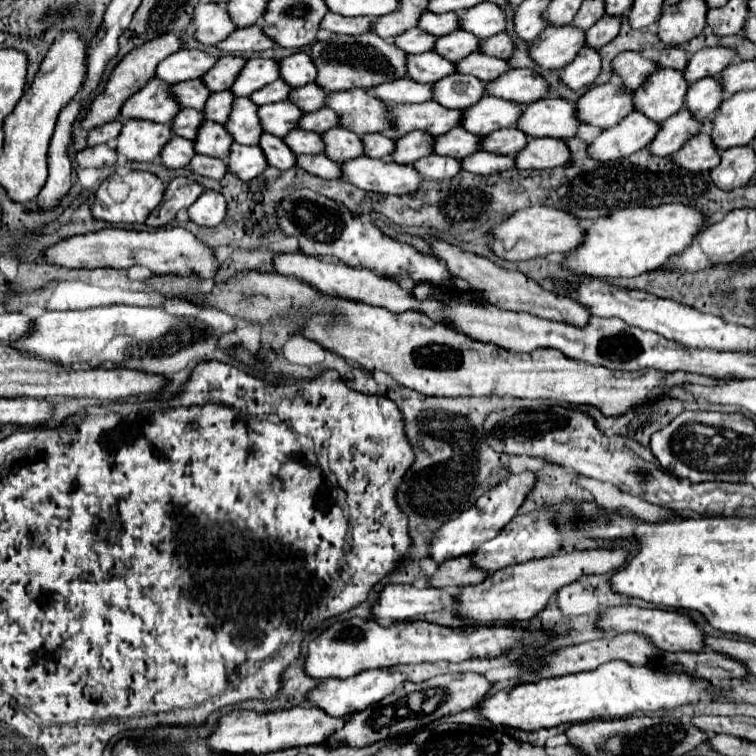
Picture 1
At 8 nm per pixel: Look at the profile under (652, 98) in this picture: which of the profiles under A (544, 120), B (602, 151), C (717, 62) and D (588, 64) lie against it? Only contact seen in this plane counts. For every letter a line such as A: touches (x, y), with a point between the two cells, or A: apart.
A: apart
B: touches (647, 116)
C: touches (685, 78)
D: apart

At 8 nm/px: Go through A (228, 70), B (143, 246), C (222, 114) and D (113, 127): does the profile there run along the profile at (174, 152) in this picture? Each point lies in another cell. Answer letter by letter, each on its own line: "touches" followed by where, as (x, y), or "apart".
A: apart
B: apart
C: apart
D: apart

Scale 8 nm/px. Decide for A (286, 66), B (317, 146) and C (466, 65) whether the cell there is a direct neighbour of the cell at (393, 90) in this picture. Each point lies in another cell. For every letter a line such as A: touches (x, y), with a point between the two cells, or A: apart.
A: apart
B: apart
C: apart

